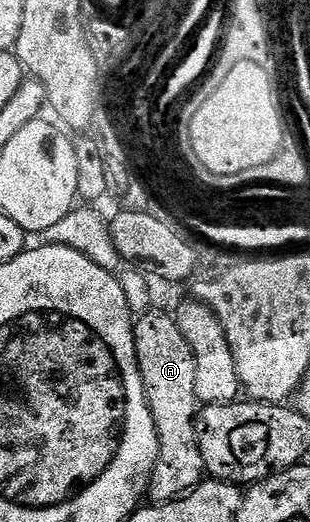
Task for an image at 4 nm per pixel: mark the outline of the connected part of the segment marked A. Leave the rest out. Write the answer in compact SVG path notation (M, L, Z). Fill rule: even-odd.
M155 311L140 313L133 325L133 333L147 402L159 434L159 458L149 479L147 496L150 501L164 502L192 492L202 483L206 471L197 441L199 405L195 394L195 354L177 325L176 315L172 311Z

